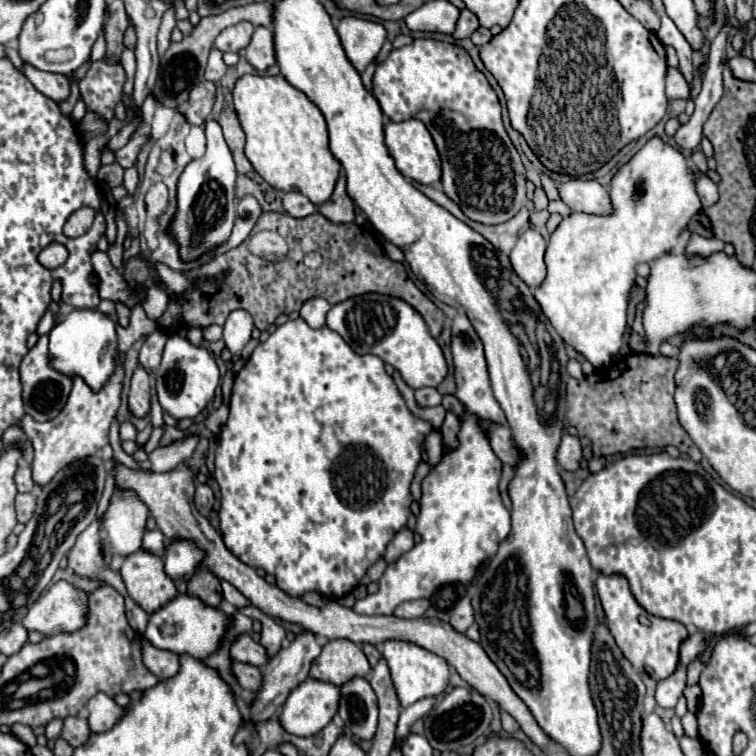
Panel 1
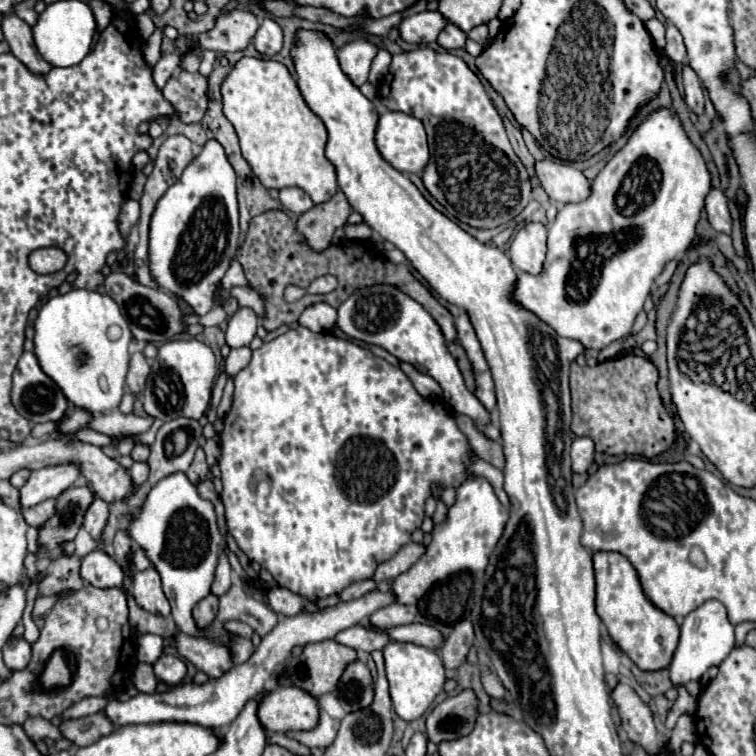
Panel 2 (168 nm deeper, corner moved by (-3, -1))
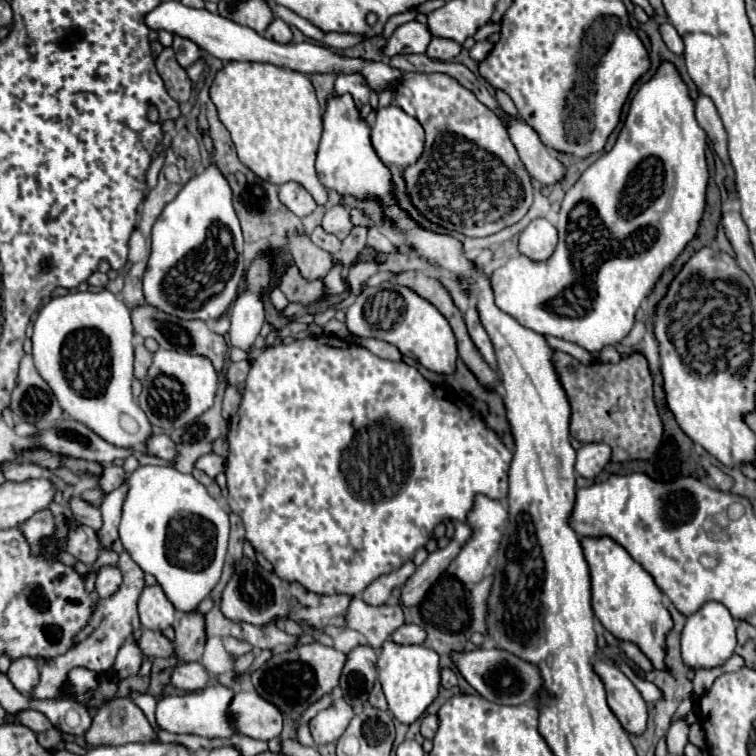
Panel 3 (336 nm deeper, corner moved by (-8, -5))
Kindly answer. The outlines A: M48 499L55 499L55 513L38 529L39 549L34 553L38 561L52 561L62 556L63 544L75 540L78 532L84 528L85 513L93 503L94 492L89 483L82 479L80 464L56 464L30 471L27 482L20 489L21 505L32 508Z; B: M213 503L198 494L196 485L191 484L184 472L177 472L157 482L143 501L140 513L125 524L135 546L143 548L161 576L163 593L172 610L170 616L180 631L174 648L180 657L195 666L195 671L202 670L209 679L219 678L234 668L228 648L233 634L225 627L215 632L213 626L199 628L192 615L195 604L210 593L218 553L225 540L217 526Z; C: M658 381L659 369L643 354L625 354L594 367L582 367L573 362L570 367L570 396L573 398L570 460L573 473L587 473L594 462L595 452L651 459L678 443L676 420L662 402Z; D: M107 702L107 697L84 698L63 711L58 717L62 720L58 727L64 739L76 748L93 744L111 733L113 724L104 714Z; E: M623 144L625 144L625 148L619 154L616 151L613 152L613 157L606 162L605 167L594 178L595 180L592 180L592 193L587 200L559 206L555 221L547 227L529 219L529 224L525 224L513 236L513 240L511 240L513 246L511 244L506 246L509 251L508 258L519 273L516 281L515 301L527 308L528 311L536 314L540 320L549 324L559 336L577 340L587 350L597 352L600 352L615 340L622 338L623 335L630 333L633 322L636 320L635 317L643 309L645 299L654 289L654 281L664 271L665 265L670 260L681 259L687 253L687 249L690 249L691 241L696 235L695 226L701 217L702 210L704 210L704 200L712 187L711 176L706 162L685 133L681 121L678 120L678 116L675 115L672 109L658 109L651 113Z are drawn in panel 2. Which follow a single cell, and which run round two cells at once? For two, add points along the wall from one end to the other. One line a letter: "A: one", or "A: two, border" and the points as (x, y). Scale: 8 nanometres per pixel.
A: two, border (82, 479), (67, 488), (53, 498)
B: two, border (180, 632), (195, 637), (208, 638), (215, 643), (227, 647)
C: two, border (573, 437), (586, 435), (593, 442), (596, 451)
D: two, border (103, 711), (82, 716), (62, 721)
E: two, border (547, 226), (545, 258), (541, 270), (535, 274), (525, 272), (519, 274)

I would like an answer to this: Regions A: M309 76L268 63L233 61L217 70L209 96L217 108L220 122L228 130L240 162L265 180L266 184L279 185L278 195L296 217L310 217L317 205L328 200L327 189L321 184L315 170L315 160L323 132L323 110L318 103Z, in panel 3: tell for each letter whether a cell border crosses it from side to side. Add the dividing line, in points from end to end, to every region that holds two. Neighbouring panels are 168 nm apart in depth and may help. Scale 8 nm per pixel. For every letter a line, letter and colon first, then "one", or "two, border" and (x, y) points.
A: two, border (279, 185), (289, 180), (295, 181), (305, 189), (317, 204)

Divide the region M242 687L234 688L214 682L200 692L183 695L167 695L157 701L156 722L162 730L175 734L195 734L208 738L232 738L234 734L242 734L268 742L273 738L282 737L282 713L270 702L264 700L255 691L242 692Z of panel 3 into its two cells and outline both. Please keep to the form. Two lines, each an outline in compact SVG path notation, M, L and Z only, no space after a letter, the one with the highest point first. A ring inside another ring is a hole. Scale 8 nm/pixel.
M214 682L200 692L183 695L167 695L157 701L156 722L162 730L175 734L195 734L200 737L228 739L235 732L227 719L228 704L234 696L234 688Z
M242 687L235 690L227 708L227 719L235 734L264 742L282 737L280 732L285 720L280 709L251 689L248 689L249 692L239 692L239 689Z

